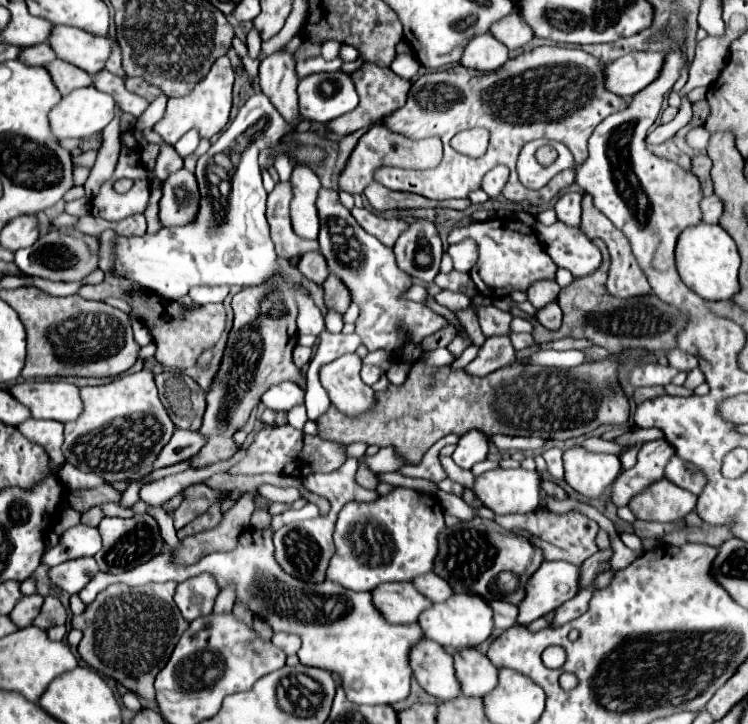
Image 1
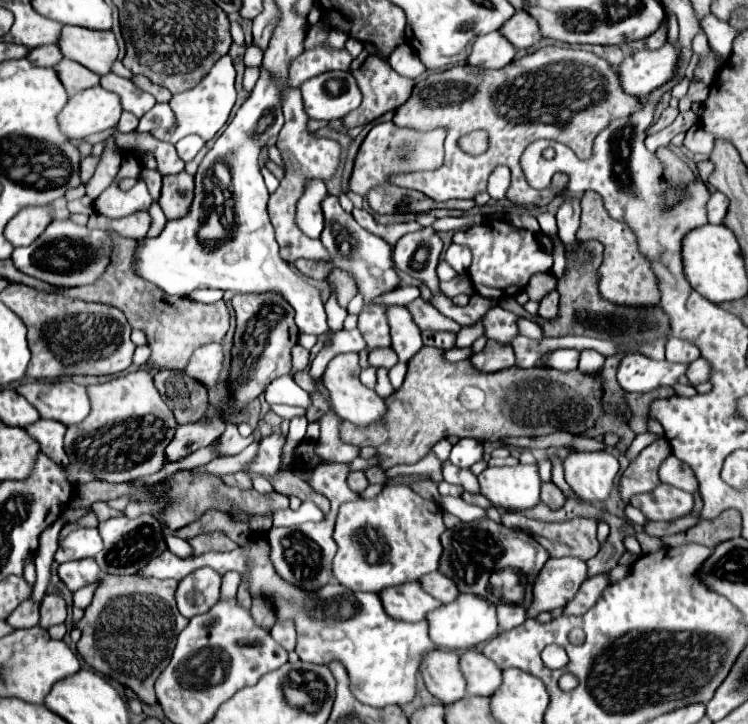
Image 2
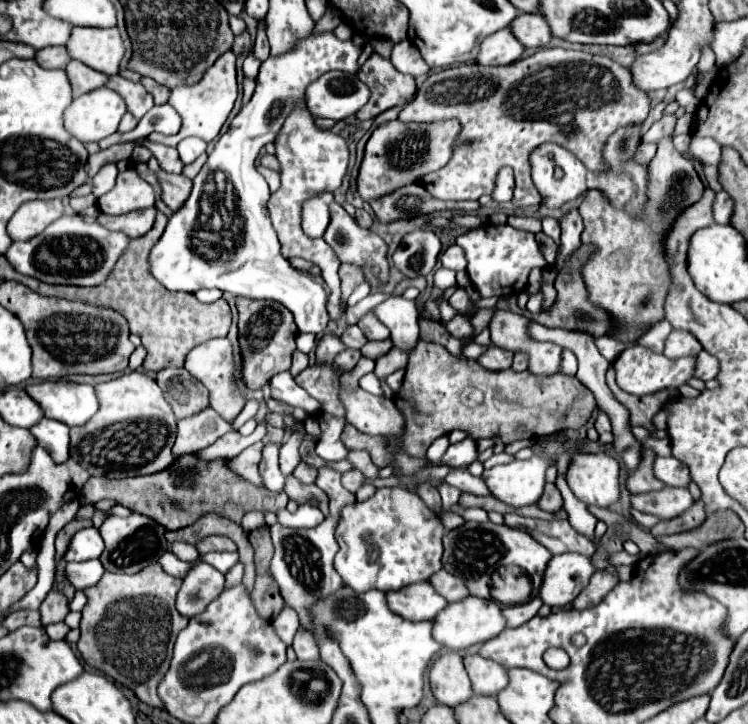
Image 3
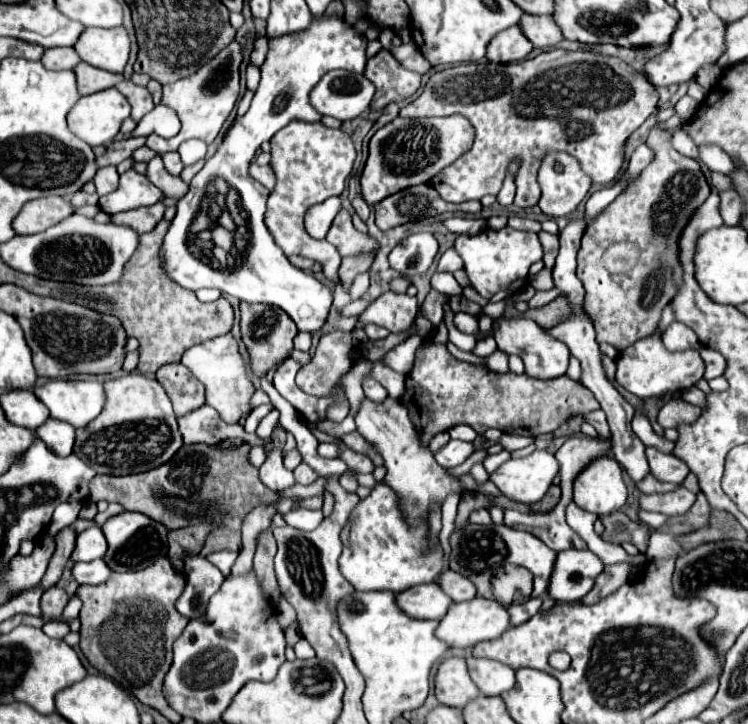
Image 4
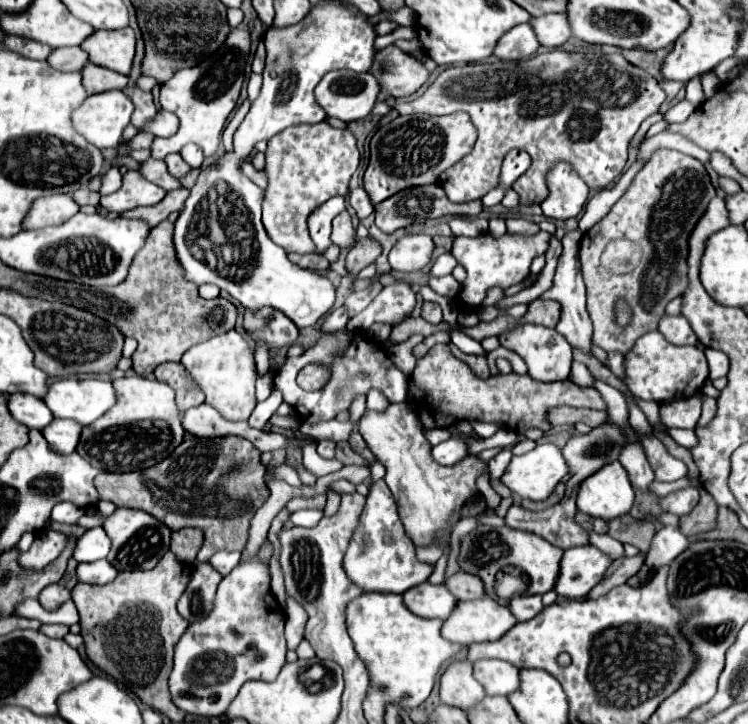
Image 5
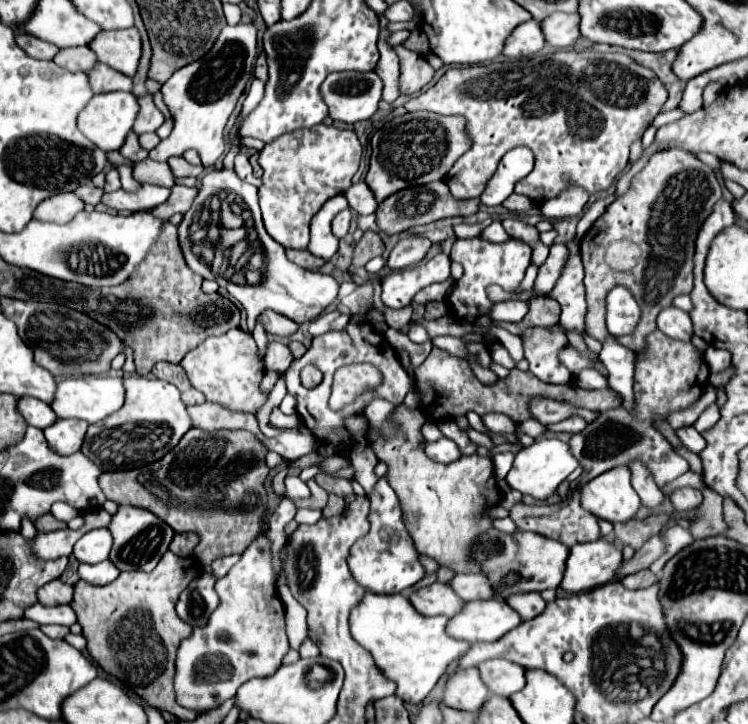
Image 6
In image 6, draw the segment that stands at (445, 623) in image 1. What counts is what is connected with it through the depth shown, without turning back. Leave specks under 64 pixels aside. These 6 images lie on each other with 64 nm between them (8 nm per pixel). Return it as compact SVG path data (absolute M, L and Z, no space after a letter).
M474 600L448 620L446 634L466 642L496 642L522 620L504 600Z

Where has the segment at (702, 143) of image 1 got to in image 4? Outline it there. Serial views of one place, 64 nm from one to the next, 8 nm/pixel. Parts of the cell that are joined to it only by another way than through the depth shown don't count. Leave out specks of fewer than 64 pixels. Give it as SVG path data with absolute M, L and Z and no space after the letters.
M700 144L698 146L698 158L700 162L704 162L708 168L722 172L722 174L730 174L732 172L732 160L730 156L716 144Z

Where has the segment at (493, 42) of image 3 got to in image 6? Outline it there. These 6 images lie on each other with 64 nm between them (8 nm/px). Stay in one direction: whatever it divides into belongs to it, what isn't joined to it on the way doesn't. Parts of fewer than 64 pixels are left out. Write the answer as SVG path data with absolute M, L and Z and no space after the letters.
M528 20L522 26L514 28L514 34L508 36L508 40L504 42L504 50L502 54L508 58L528 58L534 56L536 52L540 52L544 48L544 38L542 38L542 30L538 26L538 22Z

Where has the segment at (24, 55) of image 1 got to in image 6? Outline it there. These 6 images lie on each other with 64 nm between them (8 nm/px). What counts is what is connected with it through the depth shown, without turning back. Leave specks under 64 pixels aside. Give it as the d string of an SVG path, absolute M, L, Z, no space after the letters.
M76 46L76 48L62 48L54 58L52 58L60 68L70 70L70 72L88 72L92 66L98 62L96 54L88 50L88 46Z

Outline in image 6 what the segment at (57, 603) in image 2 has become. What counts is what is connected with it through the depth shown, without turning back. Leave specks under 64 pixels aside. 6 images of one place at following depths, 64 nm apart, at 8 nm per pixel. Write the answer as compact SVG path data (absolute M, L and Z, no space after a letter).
M54 580L38 590L38 602L44 606L70 604L70 600L72 600L72 586L64 584L62 580Z

